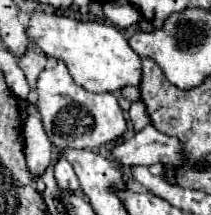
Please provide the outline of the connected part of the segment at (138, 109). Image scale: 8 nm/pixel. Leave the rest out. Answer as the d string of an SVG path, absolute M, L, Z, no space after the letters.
M138 100L138 102L132 102L132 106L130 106L130 120L134 122L134 128L136 130L142 130L142 126L146 126L148 122L150 122L150 116L148 116L148 112L146 112L146 106L142 104L142 100Z

